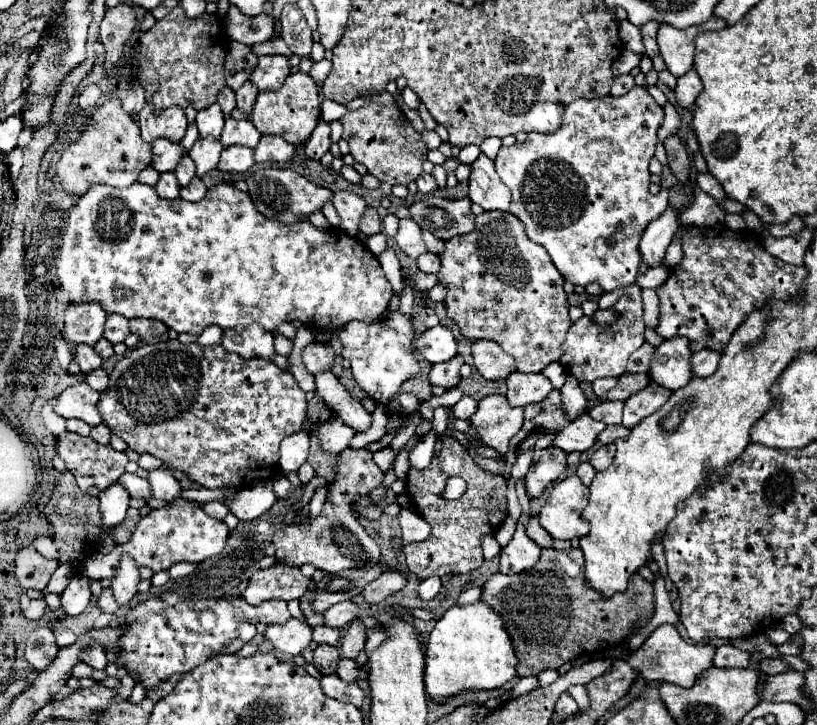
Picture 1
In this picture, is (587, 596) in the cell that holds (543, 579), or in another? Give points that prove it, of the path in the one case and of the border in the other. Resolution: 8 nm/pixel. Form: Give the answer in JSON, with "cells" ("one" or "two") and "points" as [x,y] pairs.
{"cells":"one","points":[[574,592]]}

